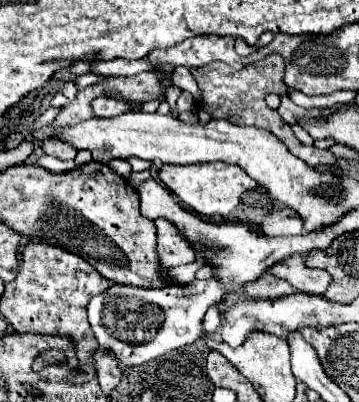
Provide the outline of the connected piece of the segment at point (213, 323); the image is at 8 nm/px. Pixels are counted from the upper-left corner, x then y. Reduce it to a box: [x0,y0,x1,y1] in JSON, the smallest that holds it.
[202,306,220,332]

